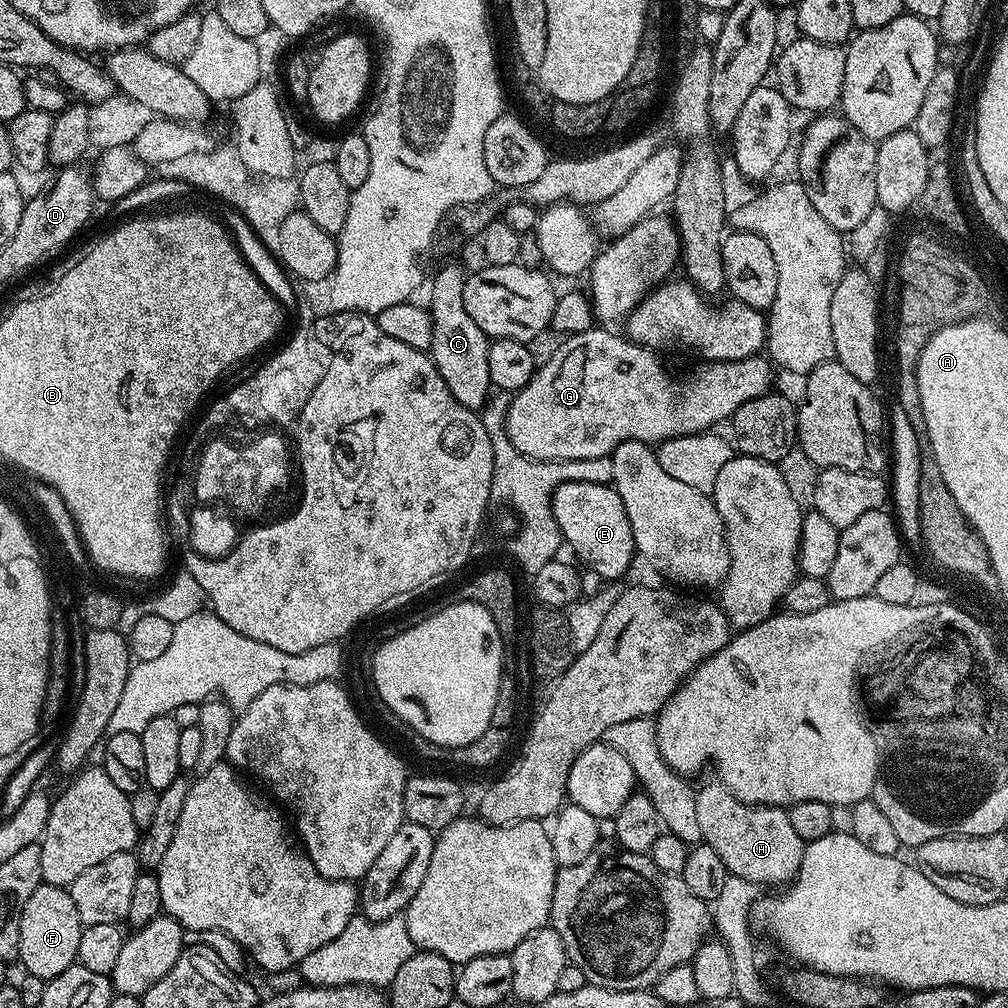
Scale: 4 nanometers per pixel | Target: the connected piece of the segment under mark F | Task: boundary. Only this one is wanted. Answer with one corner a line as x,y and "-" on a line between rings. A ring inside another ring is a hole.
41,882
38,890
26,898
26,906
22,906
22,946
20,947
19,963
24,964
23,971
30,976
37,976
44,981
54,979
62,970
77,963
78,938
82,938
86,925
78,918
78,910
74,907
74,898
67,888
59,888
53,884

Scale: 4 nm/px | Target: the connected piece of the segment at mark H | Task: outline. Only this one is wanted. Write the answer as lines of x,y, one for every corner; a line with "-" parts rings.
723,786
700,788
696,793
697,822
701,841
710,845
726,862
729,874
759,886
785,885
795,880
802,866
806,841
792,829
787,811
766,804
743,804

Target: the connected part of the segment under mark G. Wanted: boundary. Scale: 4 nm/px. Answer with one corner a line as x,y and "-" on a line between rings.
593,326
587,328
584,332
573,332
565,335
564,340
552,353
548,356
548,361
541,363
536,369
536,373
530,378
530,382
526,382
526,386
520,392
515,393
508,407
508,413
504,419
506,426
506,434
510,438
510,442
514,442
514,446
522,454
526,454
535,460
577,460
578,458
602,458
603,456
611,456
612,452
622,442
627,440
637,440
651,446
659,445
665,440
672,440
676,436
693,436
696,432
707,432
715,429
716,424
731,421
732,416
738,410
738,406
742,406
746,402
750,402
754,398
764,396
773,387
772,372
774,368
771,363
763,355
757,354
750,358
738,358
737,360
713,360
711,362
701,363
701,368
696,368
684,381
679,384
674,377
668,376
668,372
664,369
664,364
659,360
657,353
653,349
645,348
643,344
635,344
629,340
627,335
620,336
616,330
609,330
604,326

